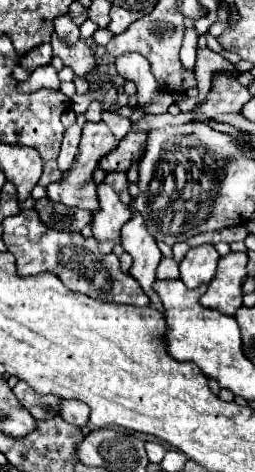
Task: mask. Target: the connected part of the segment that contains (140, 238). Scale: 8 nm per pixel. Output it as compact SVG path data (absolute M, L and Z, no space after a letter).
M135 213L135 217L123 227L121 245L133 257L131 275L139 281L143 291L149 295L151 305L161 311L161 299L151 289L155 283L155 269L161 261L161 251L157 247L157 241L147 233L145 221L139 213Z

